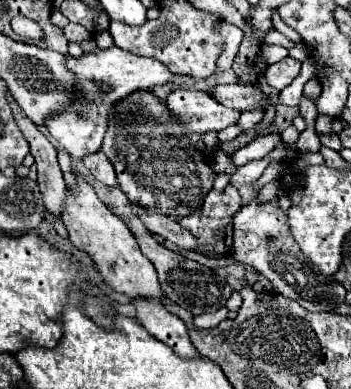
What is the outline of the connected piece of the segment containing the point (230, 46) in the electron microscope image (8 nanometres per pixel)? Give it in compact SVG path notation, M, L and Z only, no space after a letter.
M226 20L218 22L216 30L218 30L220 38L224 40L224 50L222 50L220 58L218 58L218 70L228 70L232 66L232 60L234 60L234 56L238 52L238 44L242 42L244 34L242 34L242 30L238 26L228 24Z

